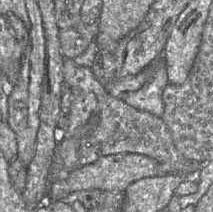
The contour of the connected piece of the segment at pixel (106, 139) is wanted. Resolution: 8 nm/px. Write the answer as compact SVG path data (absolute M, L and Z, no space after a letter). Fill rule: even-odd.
M65 59L63 74L64 82L72 93L72 103L68 128L60 131L60 137L80 138L80 165L93 162L101 156L119 153L145 155L162 164L192 163L177 151L162 118L138 110L128 105L125 100L109 95L91 68L77 65L74 59ZM93 120L96 120L95 124L92 124Z

